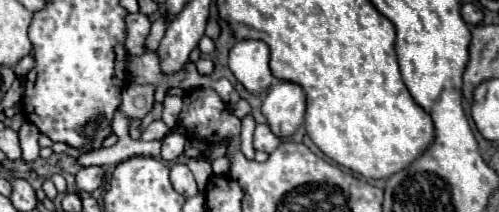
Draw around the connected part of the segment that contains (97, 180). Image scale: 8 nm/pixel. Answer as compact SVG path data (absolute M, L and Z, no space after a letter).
M90 166L90 168L80 168L76 174L76 186L80 192L94 192L100 188L104 180L104 168Z

